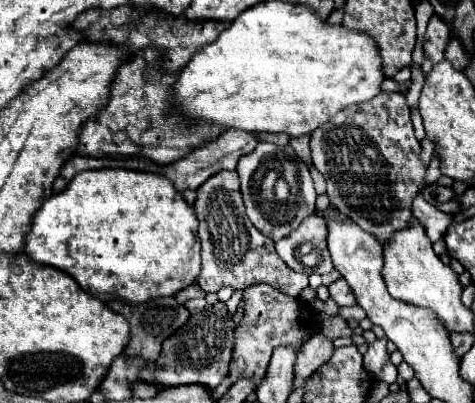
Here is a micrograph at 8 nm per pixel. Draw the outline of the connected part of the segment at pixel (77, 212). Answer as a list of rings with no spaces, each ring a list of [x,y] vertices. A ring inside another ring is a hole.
[[[127,169],[77,173],[61,193],[45,199],[35,213],[33,227],[25,237],[23,253],[39,265],[69,273],[83,291],[95,295],[103,303],[121,299],[139,305],[155,297],[169,297],[195,283],[201,271],[201,243],[197,237],[197,217],[191,205],[169,179]]]

